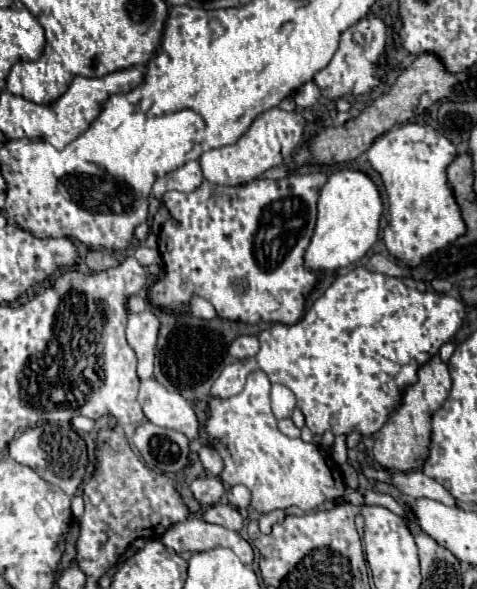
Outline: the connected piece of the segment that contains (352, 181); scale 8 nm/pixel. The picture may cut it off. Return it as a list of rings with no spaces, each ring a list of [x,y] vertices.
[[[336,170],[320,190],[318,222],[312,242],[306,250],[306,266],[310,270],[344,268],[360,260],[376,242],[382,216],[382,198],[374,180],[360,170]]]

